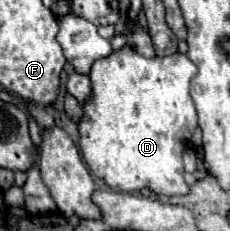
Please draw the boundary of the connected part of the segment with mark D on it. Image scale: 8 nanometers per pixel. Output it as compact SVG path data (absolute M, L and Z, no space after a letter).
M124 46L92 64L92 94L82 102L80 150L92 174L118 192L140 192L148 188L162 196L190 192L184 182L182 152L196 130L196 110L190 98L190 80L196 66L186 54L144 58Z

